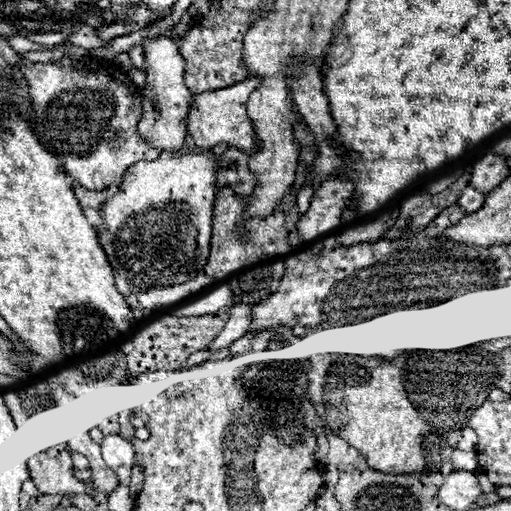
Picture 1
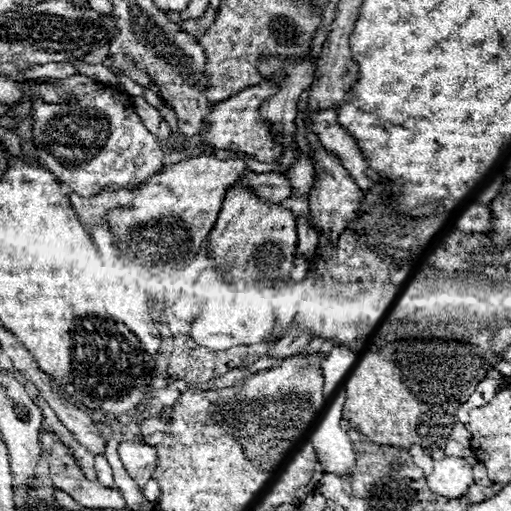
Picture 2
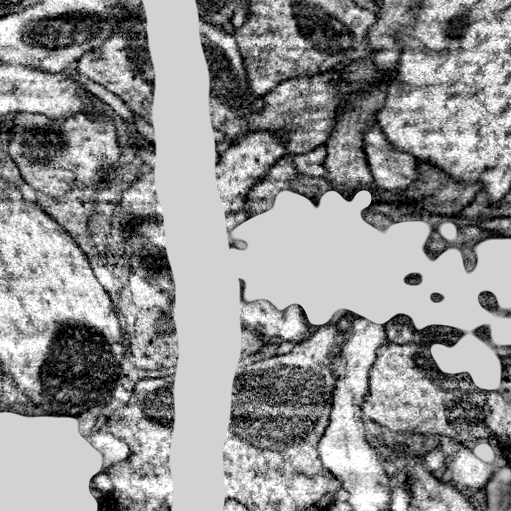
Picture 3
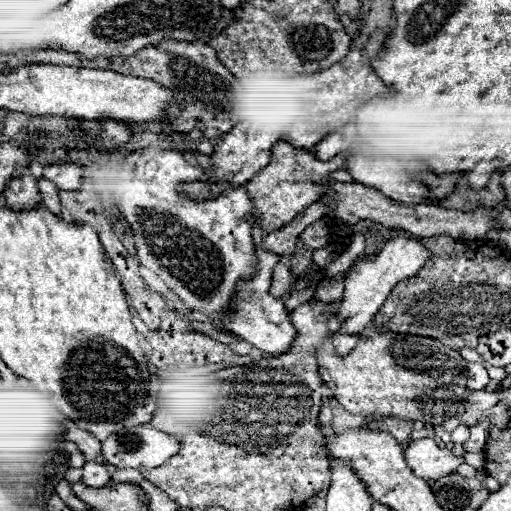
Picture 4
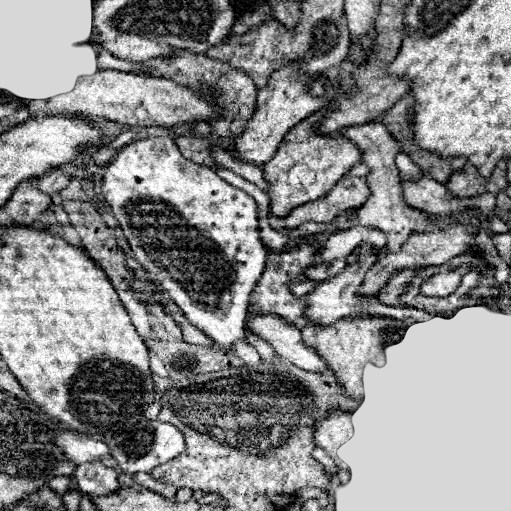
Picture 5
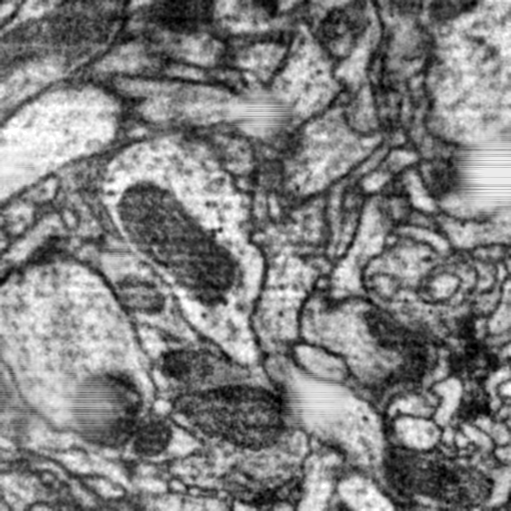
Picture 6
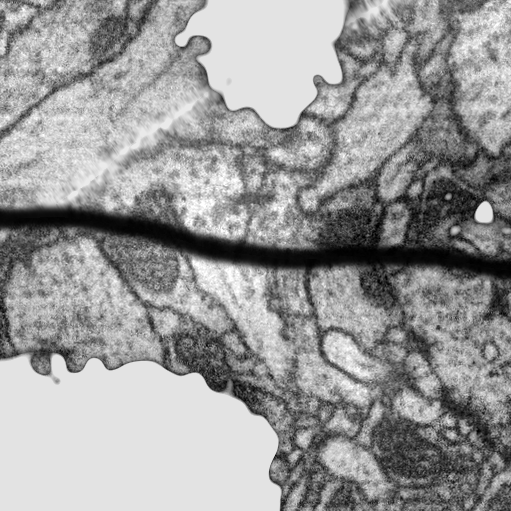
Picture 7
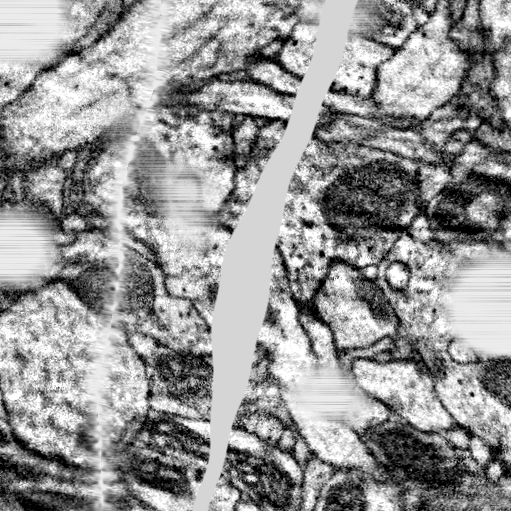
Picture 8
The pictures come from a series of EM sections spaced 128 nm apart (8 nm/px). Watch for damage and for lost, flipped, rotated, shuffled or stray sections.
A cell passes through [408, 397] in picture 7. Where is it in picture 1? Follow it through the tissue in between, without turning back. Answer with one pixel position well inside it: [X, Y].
[461, 489]

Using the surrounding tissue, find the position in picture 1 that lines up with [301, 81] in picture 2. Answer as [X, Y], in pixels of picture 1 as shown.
[301, 72]

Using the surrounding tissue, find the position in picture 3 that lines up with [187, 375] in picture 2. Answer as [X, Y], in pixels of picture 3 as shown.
[142, 367]

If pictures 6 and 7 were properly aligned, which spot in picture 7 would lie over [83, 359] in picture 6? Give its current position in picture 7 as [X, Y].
[90, 335]

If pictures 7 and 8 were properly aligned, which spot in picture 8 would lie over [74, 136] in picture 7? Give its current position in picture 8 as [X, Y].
[70, 112]

